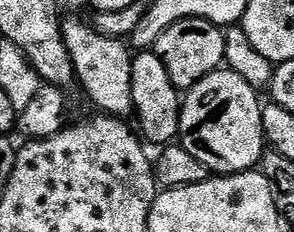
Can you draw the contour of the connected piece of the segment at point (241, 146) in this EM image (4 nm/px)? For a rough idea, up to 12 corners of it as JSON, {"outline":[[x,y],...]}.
{"outline":[[217,70],[183,93],[178,143],[209,173],[263,161],[262,100]]}

